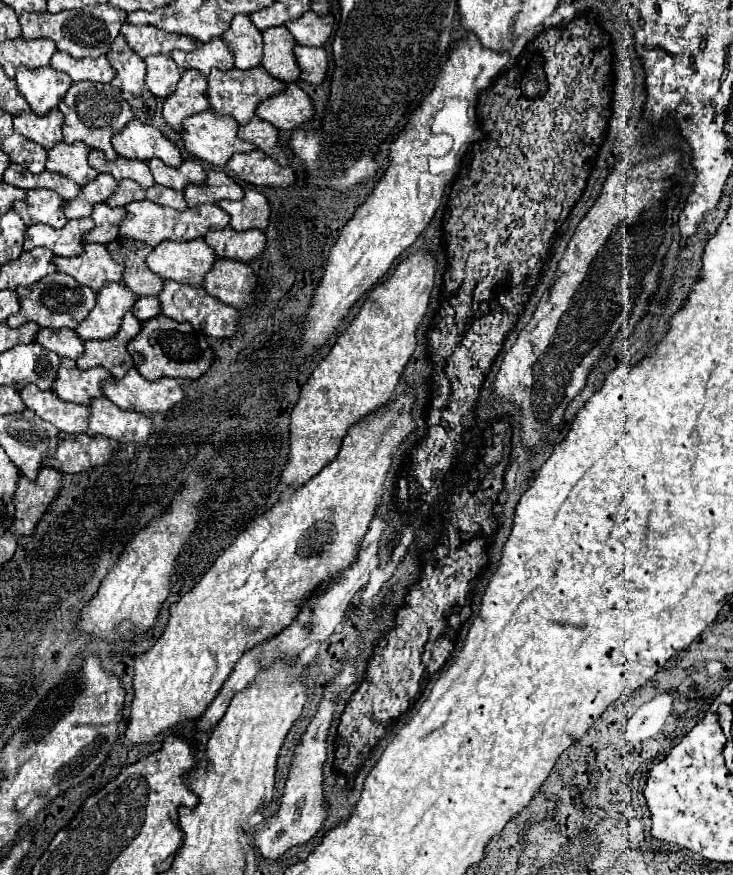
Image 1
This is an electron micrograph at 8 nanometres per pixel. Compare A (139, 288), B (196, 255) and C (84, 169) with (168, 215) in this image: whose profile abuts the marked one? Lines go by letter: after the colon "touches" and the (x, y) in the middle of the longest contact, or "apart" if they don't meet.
A: touches (137, 240)
B: touches (177, 240)
C: apart

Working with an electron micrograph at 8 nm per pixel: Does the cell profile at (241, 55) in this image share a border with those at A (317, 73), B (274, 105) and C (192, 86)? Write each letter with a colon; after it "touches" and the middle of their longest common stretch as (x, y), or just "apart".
A: apart
B: apart
C: apart

